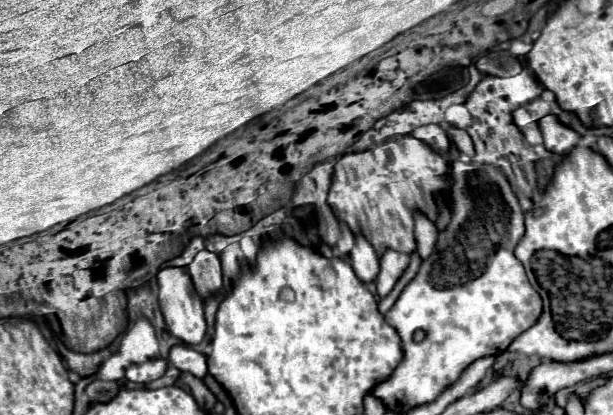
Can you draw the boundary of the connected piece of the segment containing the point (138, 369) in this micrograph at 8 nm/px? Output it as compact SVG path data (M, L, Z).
M154 358L142 364L132 364L126 368L126 378L132 382L140 382L140 384L148 384L152 380L158 380L168 368L168 360L164 358Z

